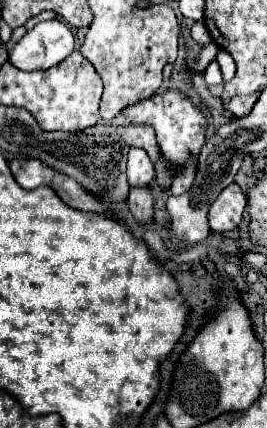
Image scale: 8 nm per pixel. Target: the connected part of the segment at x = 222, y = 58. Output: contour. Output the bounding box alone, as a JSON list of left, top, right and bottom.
[215,50,235,78]

